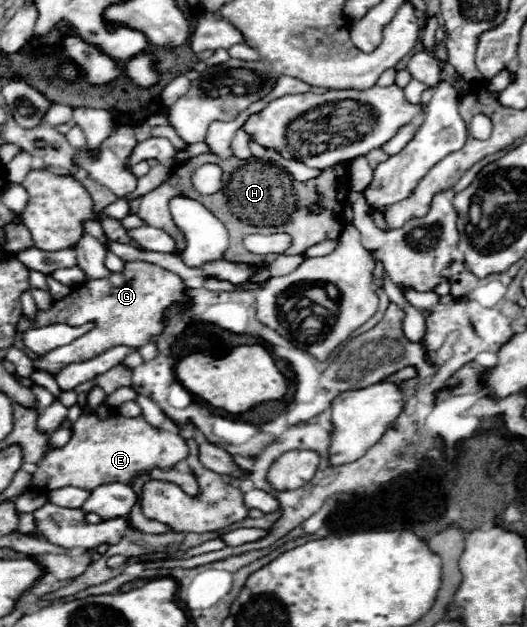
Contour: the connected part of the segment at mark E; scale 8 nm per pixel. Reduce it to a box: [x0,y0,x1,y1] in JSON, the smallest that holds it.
[33,412,189,490]

